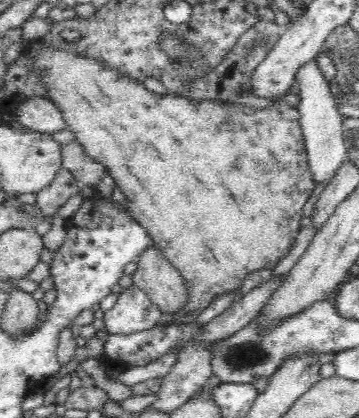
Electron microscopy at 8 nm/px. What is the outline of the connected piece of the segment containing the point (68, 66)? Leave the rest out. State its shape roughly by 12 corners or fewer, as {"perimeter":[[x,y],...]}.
{"perimeter":[[31,66],[202,311],[316,188],[300,112]]}

